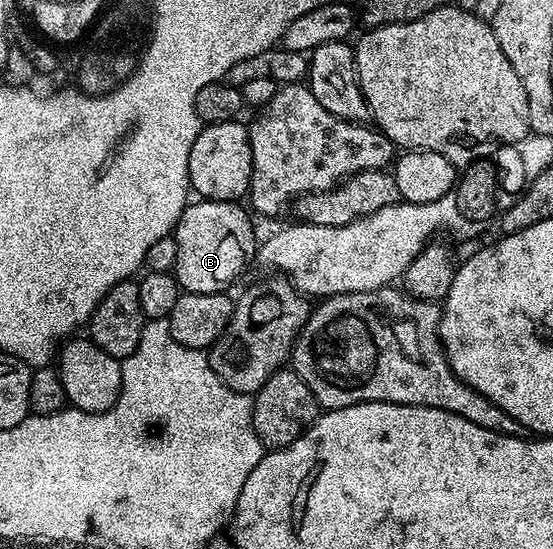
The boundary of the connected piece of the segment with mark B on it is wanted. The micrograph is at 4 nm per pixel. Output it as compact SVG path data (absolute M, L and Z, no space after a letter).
M203 199L193 200L186 206L182 211L182 215L178 219L174 230L174 238L177 243L177 261L174 268L174 276L177 283L179 283L181 290L186 293L223 293L229 287L227 285L232 285L236 281L236 276L243 271L248 265L248 260L251 262L255 258L256 251L258 248L258 236L256 237L256 229L252 226L252 221L248 218L249 210L243 209L243 204L234 201L206 201Z

